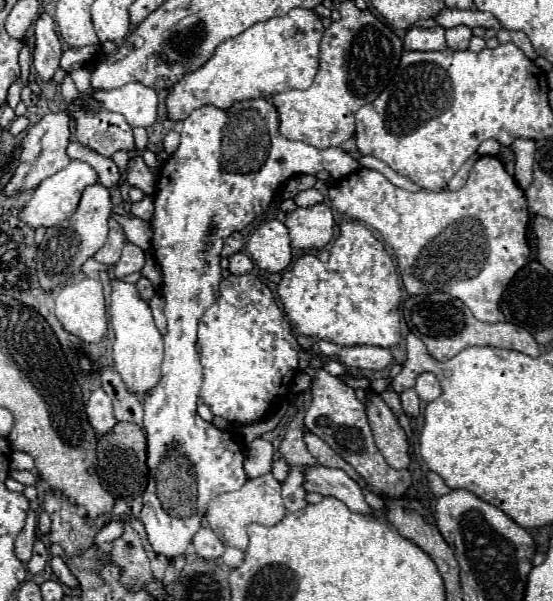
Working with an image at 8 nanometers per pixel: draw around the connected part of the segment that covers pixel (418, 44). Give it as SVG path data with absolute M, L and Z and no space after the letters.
M439 25L433 29L413 27L403 39L405 51L443 51L445 47L445 29Z

